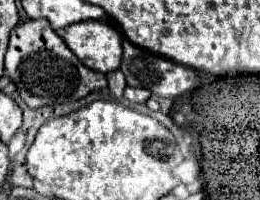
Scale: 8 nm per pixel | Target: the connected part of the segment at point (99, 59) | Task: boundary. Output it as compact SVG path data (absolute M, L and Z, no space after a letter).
M108 21L74 23L62 31L64 43L90 69L110 73L120 67L122 35Z

